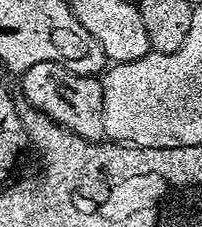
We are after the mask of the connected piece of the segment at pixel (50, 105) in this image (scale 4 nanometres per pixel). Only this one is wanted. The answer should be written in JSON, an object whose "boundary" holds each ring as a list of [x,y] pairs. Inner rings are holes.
{"boundary":[[[55,62],[32,64],[20,76],[22,82],[21,95],[33,106],[40,108],[52,120],[56,120],[64,128],[76,132],[89,142],[106,138],[104,128],[104,110],[106,90],[98,83],[99,79],[92,74],[77,74]]]}

